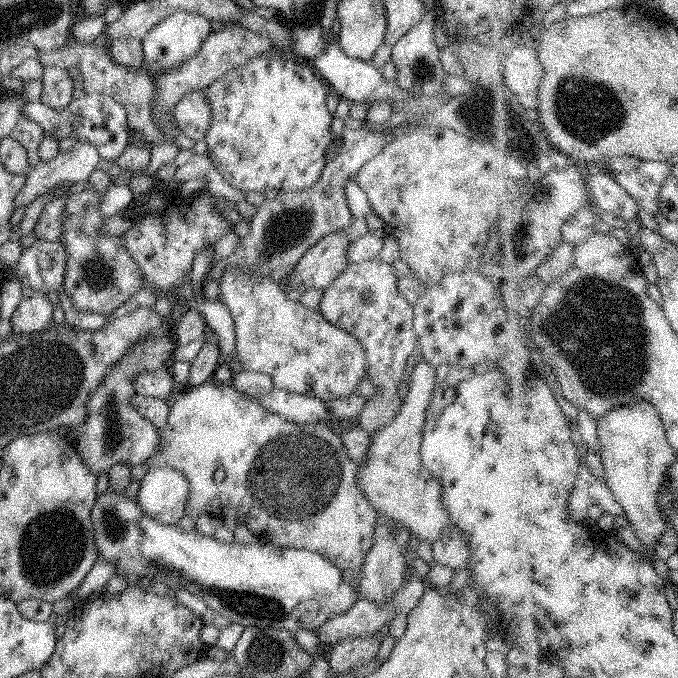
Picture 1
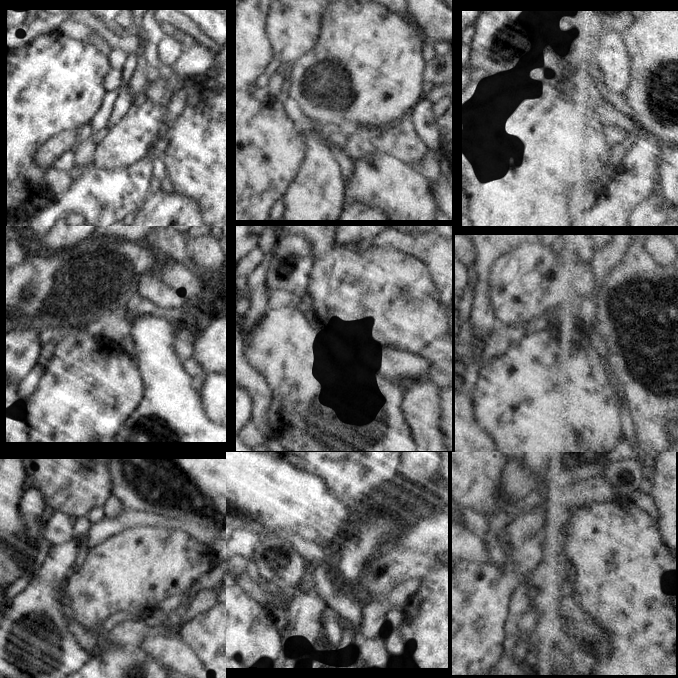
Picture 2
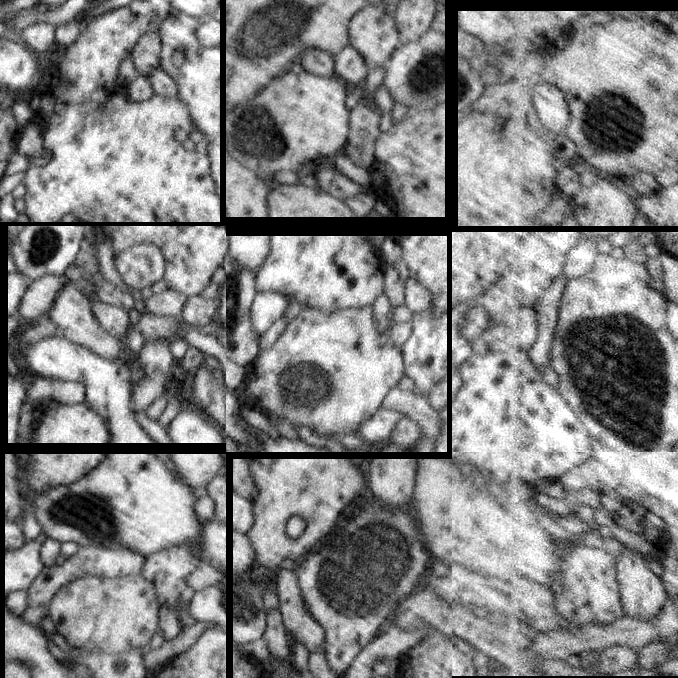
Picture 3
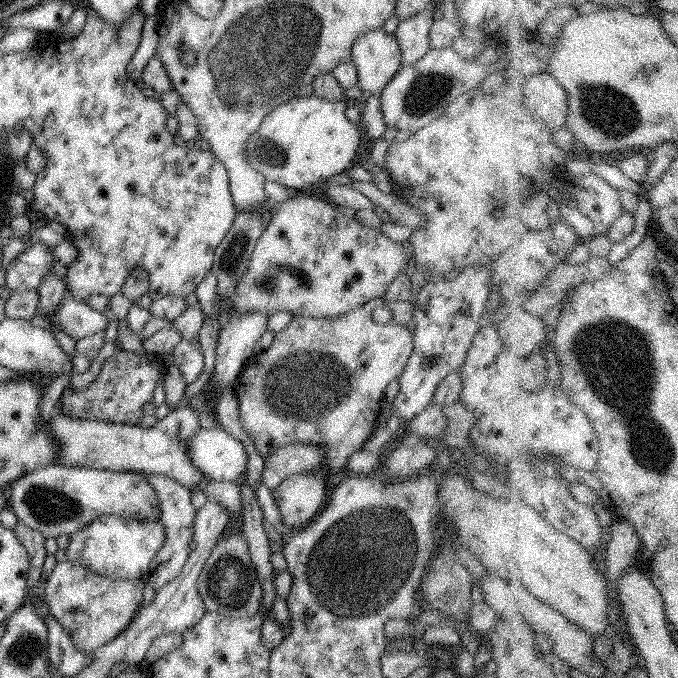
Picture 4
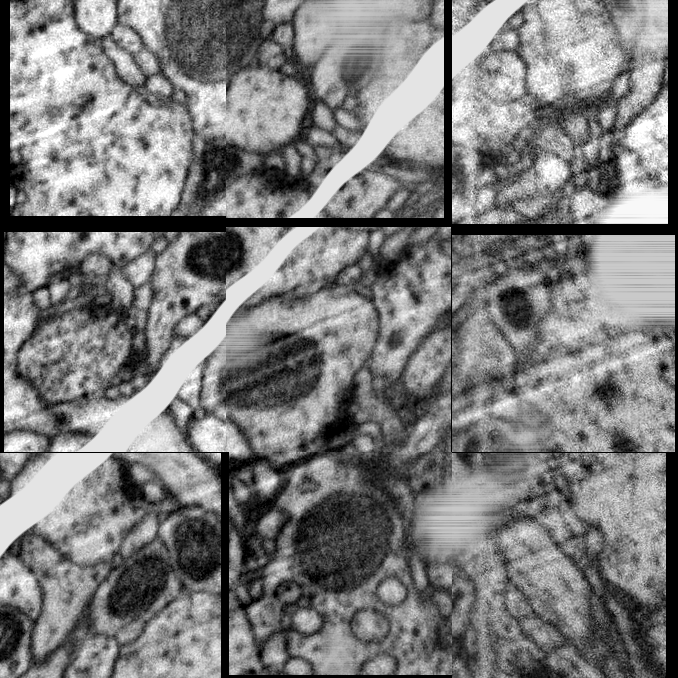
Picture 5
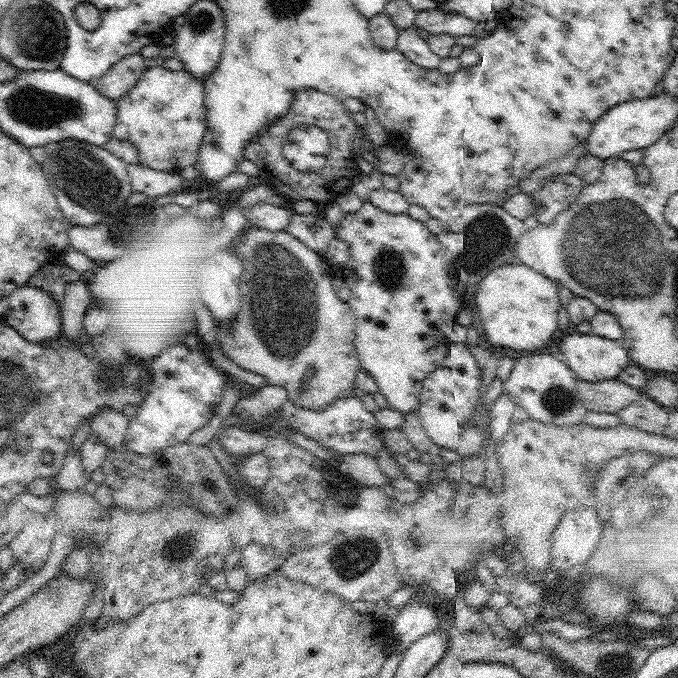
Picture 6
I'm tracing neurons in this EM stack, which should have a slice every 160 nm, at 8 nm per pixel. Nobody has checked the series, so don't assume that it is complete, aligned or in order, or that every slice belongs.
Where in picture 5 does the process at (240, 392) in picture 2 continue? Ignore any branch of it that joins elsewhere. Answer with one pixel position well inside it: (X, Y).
(222, 443)

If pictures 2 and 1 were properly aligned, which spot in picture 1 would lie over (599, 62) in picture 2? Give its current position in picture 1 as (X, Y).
(514, 89)

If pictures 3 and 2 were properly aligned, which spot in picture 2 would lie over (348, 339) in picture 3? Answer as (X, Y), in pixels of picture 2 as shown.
(413, 284)

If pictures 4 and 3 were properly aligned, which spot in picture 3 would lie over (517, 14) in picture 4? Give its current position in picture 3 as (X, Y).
(522, 25)

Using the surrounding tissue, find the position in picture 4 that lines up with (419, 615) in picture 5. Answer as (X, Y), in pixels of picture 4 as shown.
(437, 637)

